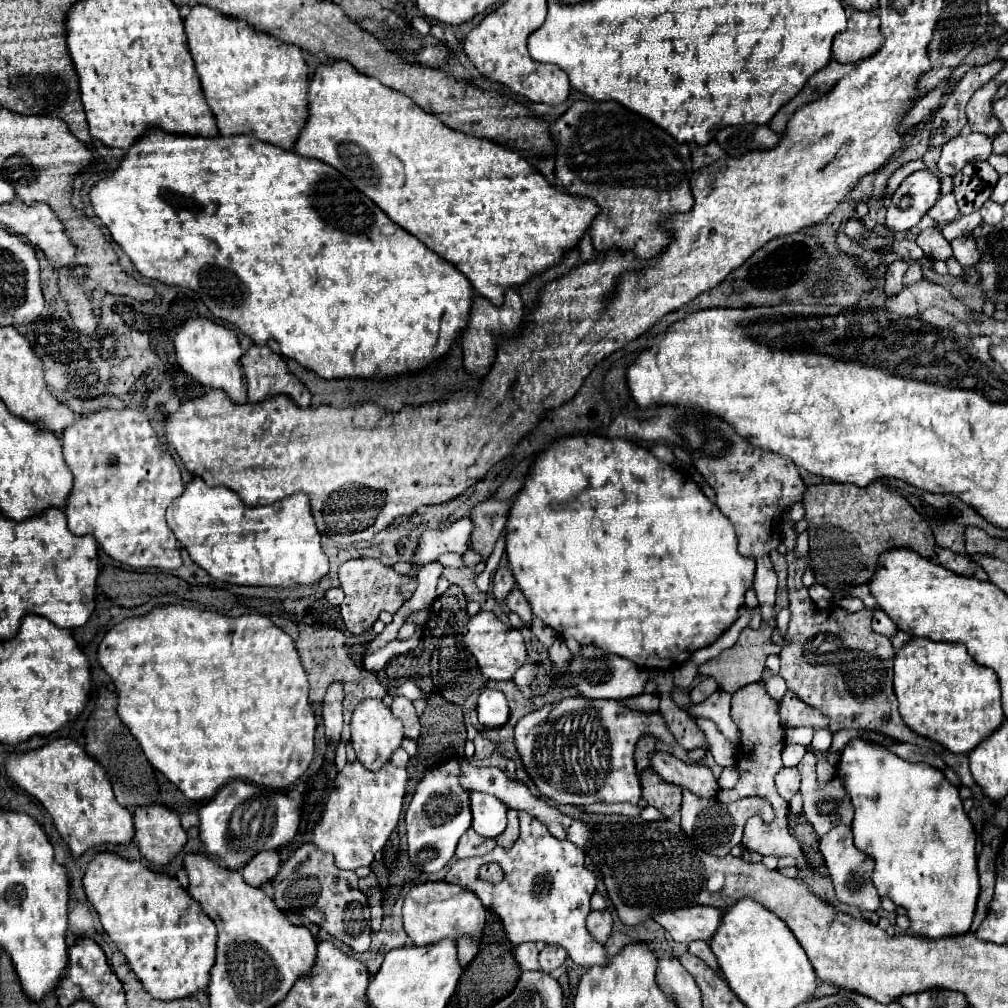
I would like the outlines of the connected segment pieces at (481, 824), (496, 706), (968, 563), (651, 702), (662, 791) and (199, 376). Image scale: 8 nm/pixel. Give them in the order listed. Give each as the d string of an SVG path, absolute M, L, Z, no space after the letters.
M470 791L470 811L472 811L472 829L482 837L496 837L506 829L506 811L502 801L488 793Z
M486 689L482 691L480 699L478 699L478 721L484 727L502 727L508 721L508 703L504 693L496 691L496 689Z
M938 549L936 551L936 559L942 567L958 573L958 575L968 575L968 577L976 577L980 581L986 581L988 575L984 569L980 569L980 565L976 565L970 557L966 555L958 555L950 549Z
M638 695L638 697L630 697L630 699L622 699L622 705L634 709L634 711L642 711L642 713L656 713L658 711L658 703L660 697L654 695Z
M644 769L640 775L642 797L648 805L662 811L666 817L674 815L682 803L682 787L664 781L656 771Z
M190 317L174 337L174 351L178 365L198 383L212 389L224 389L232 397L232 401L246 401L246 381L238 363L242 349L232 329L218 325L206 317Z

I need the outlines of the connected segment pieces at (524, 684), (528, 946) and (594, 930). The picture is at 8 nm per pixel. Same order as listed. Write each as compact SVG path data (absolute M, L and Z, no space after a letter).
M526 663L524 667L520 667L518 671L516 671L516 677L514 677L514 681L516 681L516 685L520 687L520 689L524 689L524 691L528 691L528 687L532 685L532 681L536 679L536 675L538 675L538 663Z
M522 943L522 945L516 945L516 947L514 947L514 957L516 957L520 969L530 969L530 971L540 969L536 943Z
M606 909L604 911L592 911L586 919L586 927L598 943L606 943L606 939L610 937L610 931L612 931L610 911L606 911Z

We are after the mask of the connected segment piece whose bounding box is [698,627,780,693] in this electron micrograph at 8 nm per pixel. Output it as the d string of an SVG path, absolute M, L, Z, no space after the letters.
M760 627L760 629L744 629L736 641L734 647L722 651L718 657L702 663L698 667L698 673L700 675L708 675L708 677L714 677L718 681L718 687L722 691L728 691L728 693L736 693L740 687L748 685L748 683L754 683L760 679L762 671L764 671L764 661L768 655L772 653L780 653L780 645L774 645L770 641L770 635L772 635L772 627Z

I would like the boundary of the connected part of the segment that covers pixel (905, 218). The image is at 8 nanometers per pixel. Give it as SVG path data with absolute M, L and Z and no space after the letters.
M928 169L914 171L886 203L886 225L894 231L908 231L934 207L940 197L940 177Z

